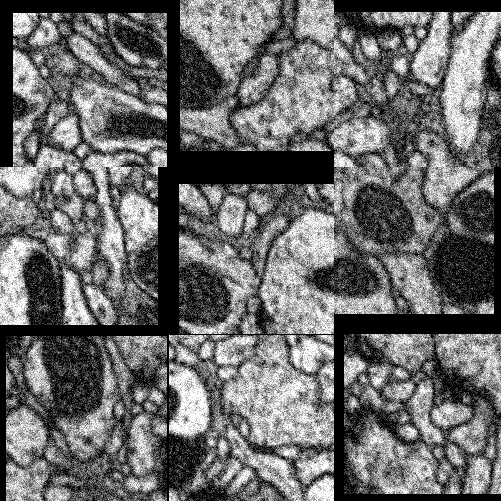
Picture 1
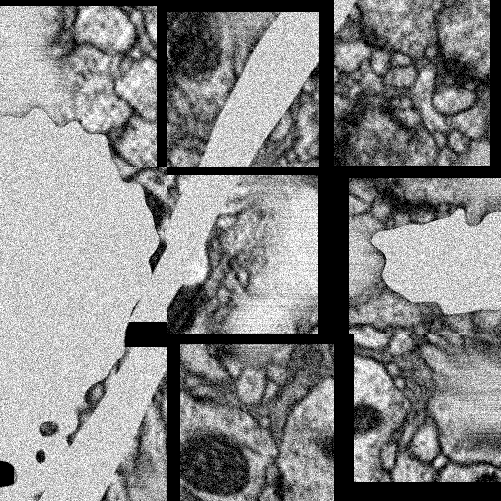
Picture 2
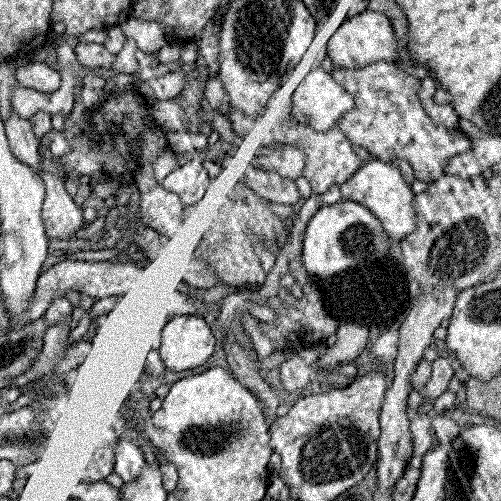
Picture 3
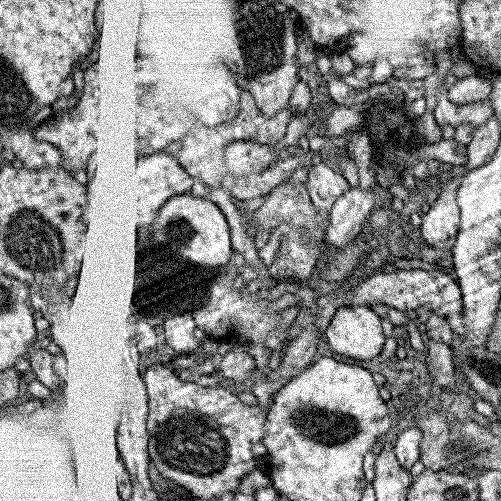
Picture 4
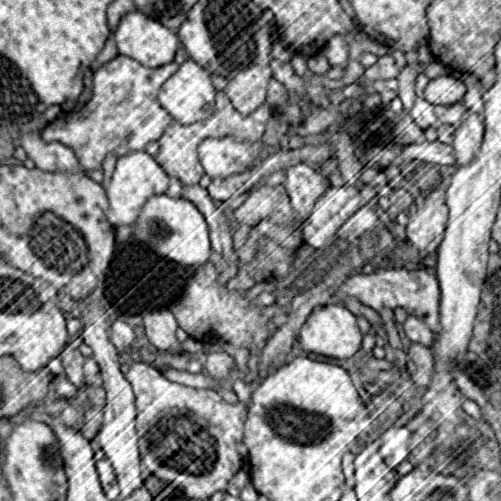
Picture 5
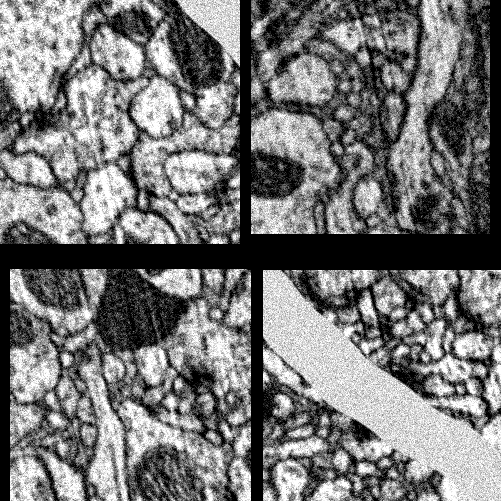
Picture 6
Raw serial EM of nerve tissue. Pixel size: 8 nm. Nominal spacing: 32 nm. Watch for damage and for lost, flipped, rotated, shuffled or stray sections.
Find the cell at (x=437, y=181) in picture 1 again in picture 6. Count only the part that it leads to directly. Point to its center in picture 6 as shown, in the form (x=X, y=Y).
(x=109, y=191)

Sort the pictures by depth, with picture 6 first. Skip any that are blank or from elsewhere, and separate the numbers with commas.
6, 5, 4, 3, 2, 1

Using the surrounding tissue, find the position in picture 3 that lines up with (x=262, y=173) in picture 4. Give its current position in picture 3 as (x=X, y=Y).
(x=266, y=177)

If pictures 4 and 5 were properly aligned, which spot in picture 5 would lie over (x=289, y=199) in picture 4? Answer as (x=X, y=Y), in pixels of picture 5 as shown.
(x=268, y=199)

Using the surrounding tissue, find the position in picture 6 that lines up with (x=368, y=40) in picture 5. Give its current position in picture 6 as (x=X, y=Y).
(x=397, y=292)

